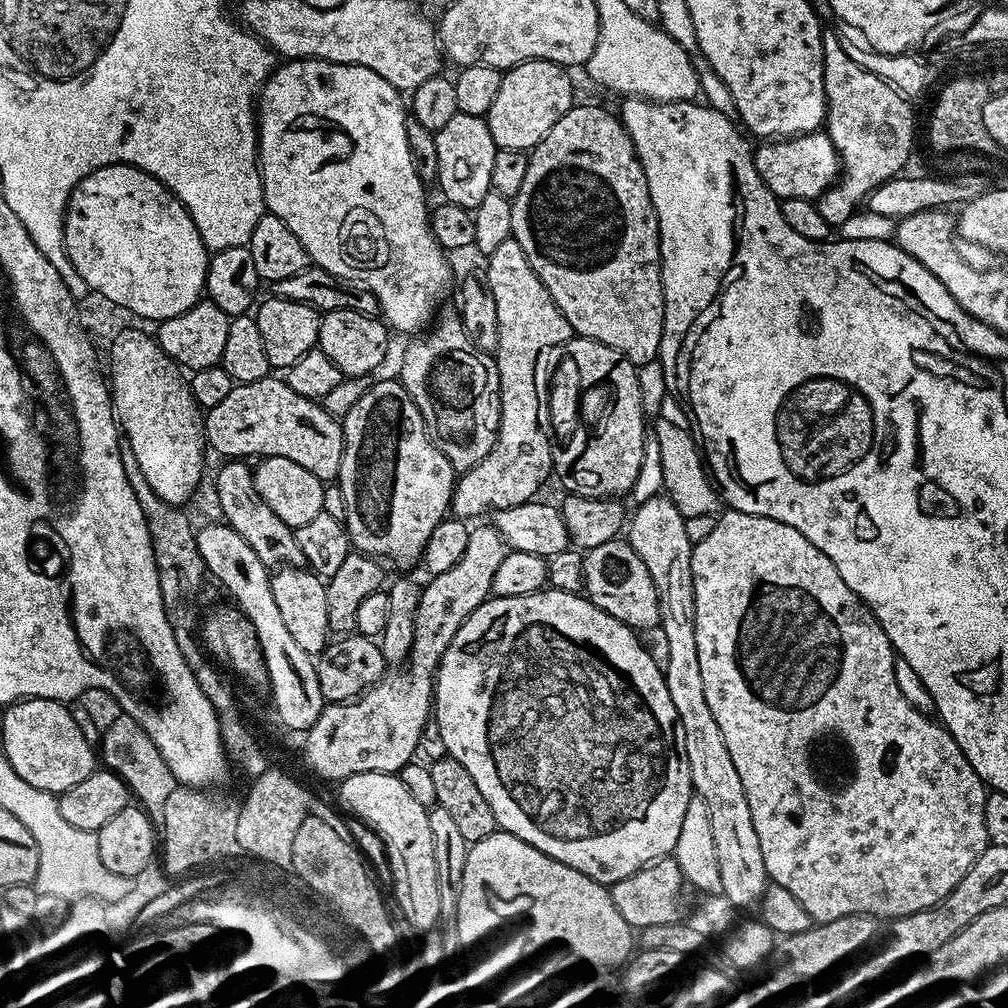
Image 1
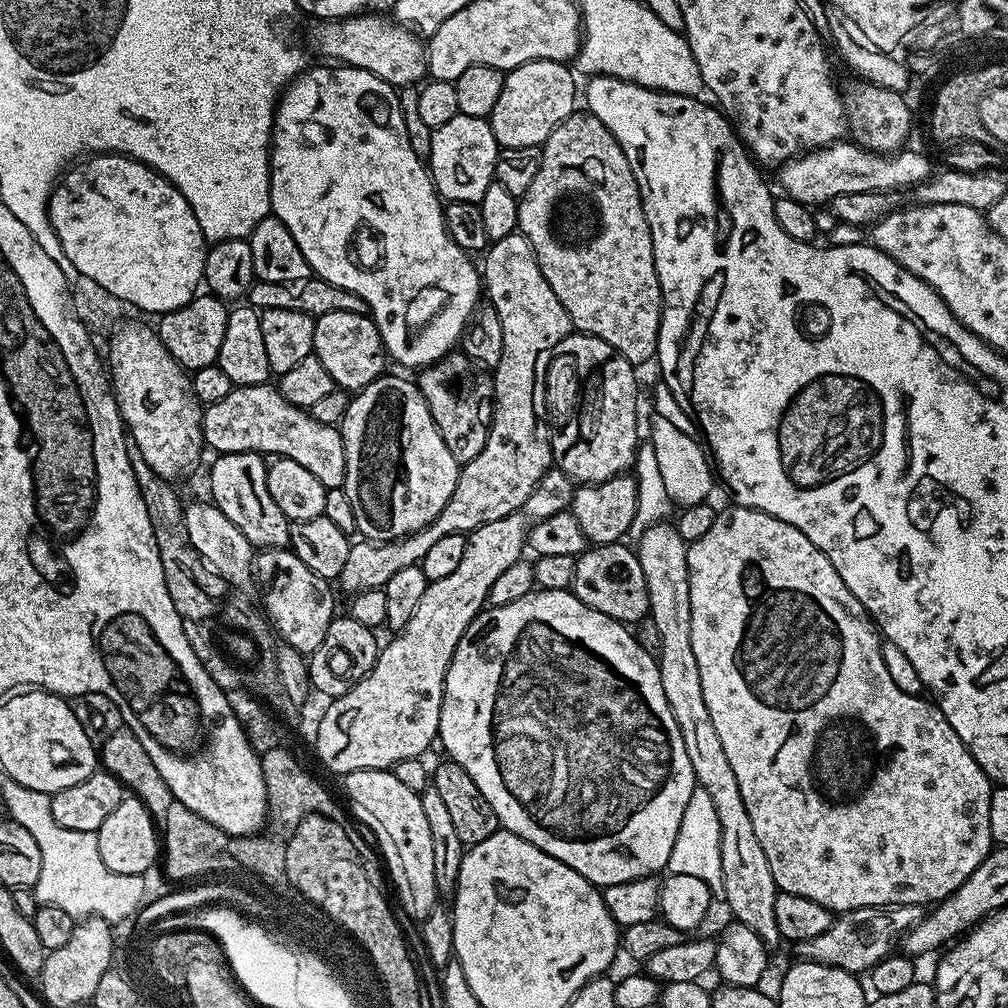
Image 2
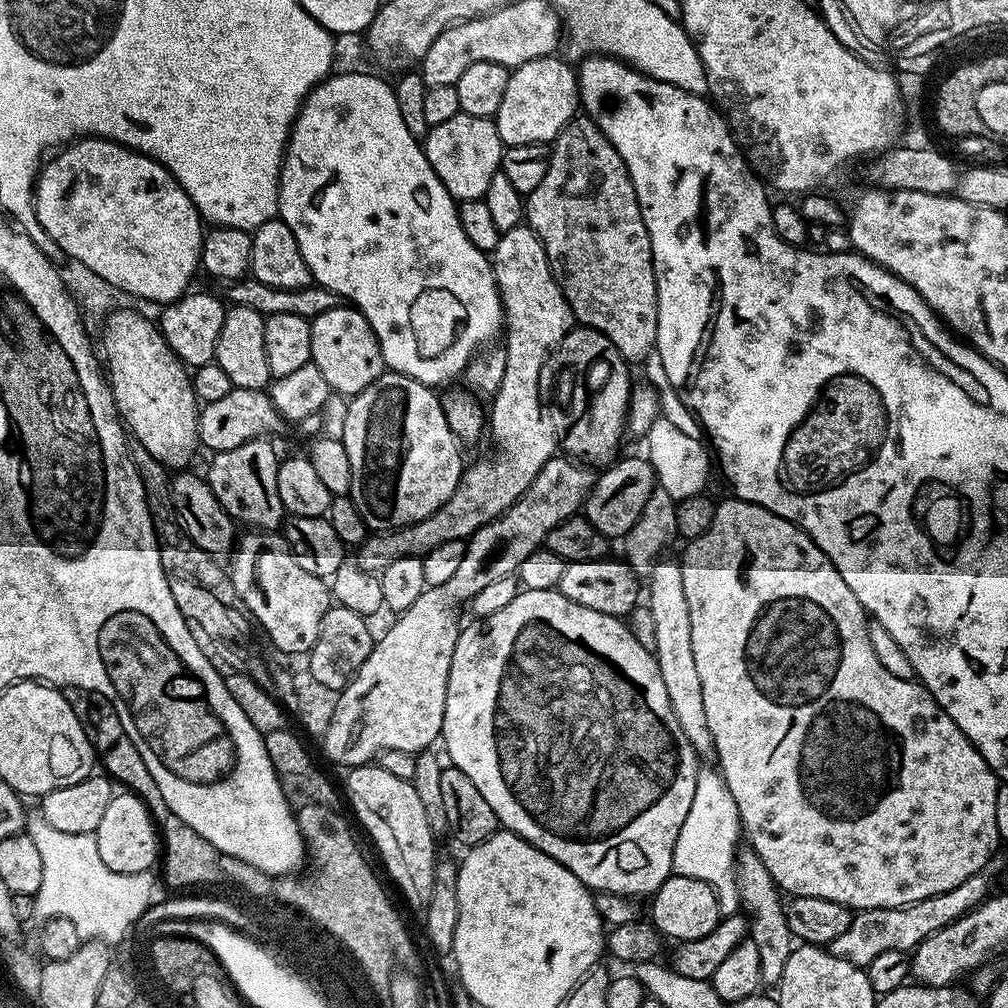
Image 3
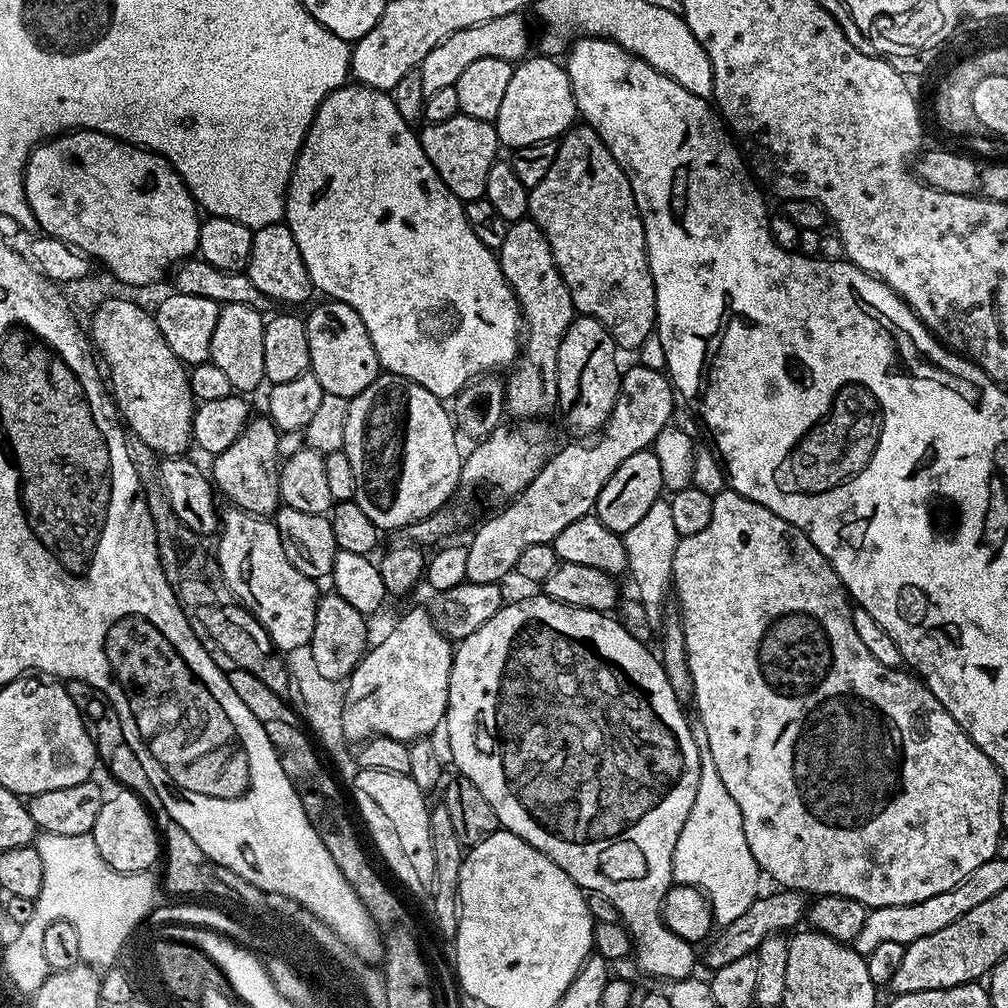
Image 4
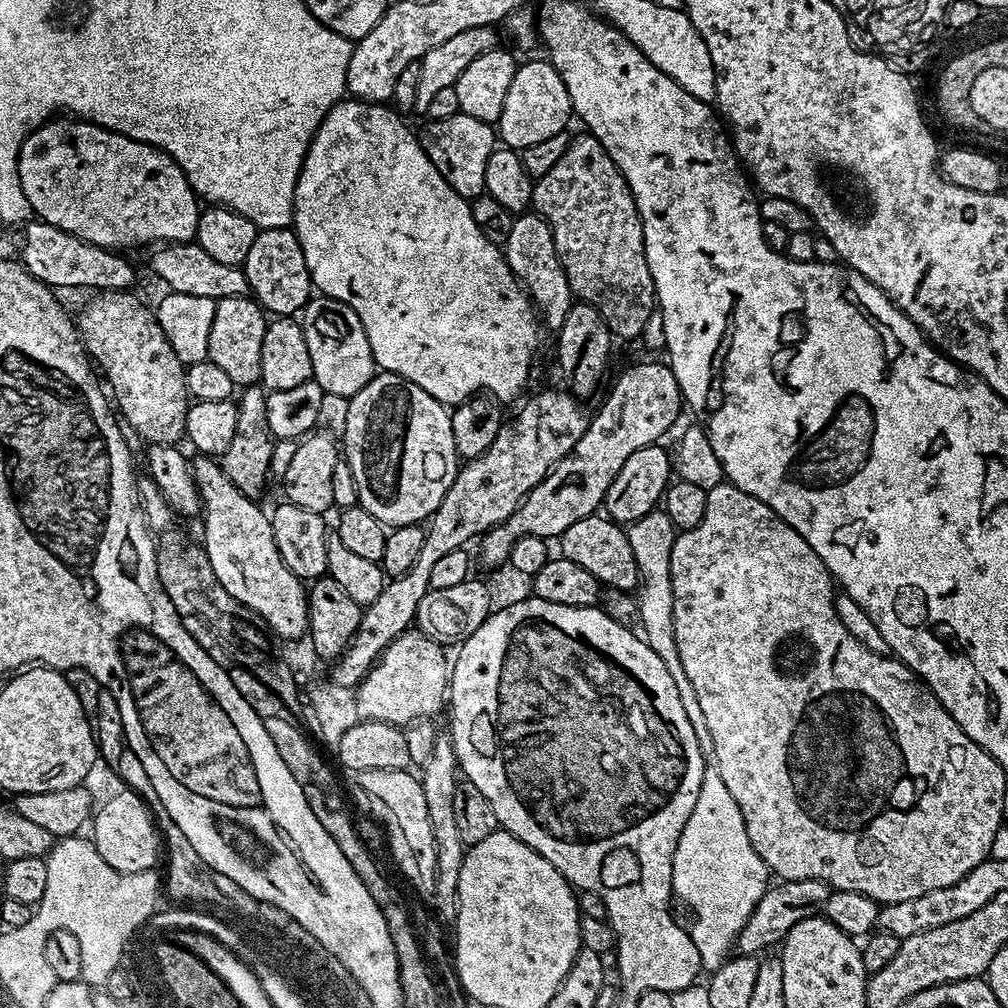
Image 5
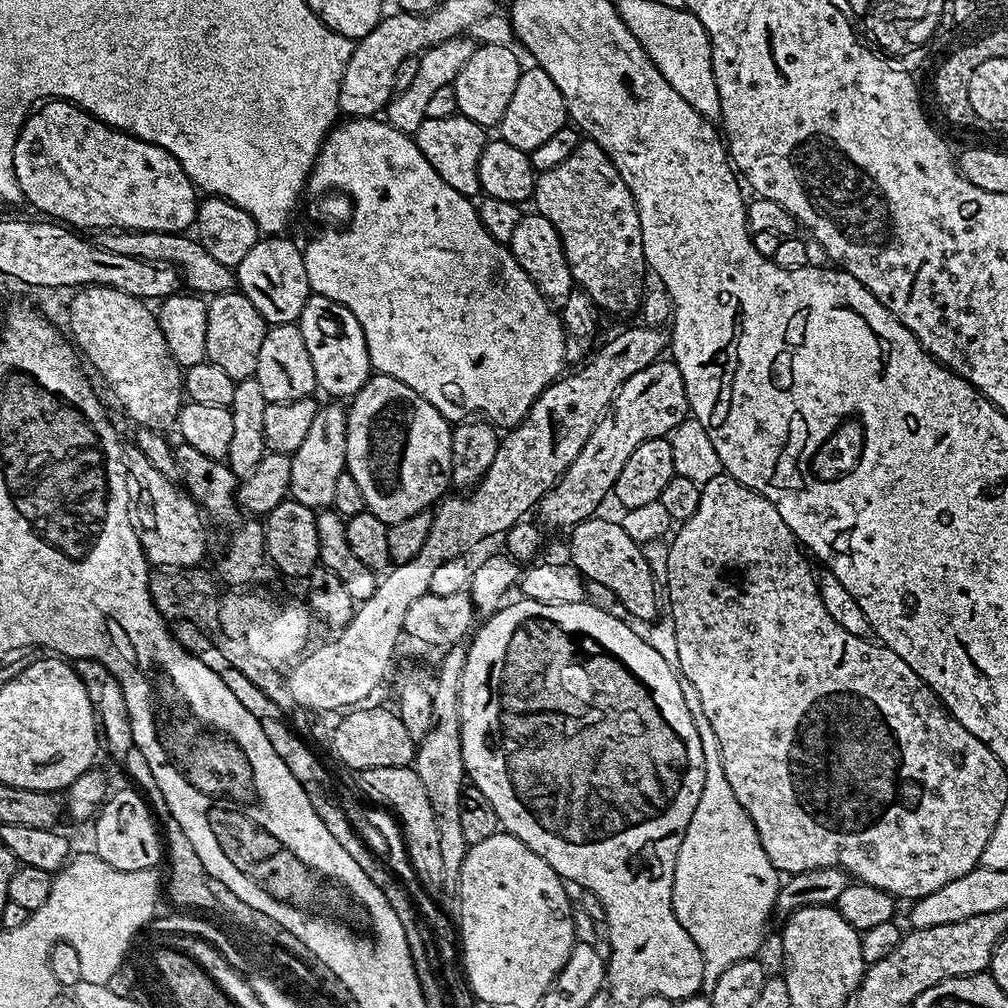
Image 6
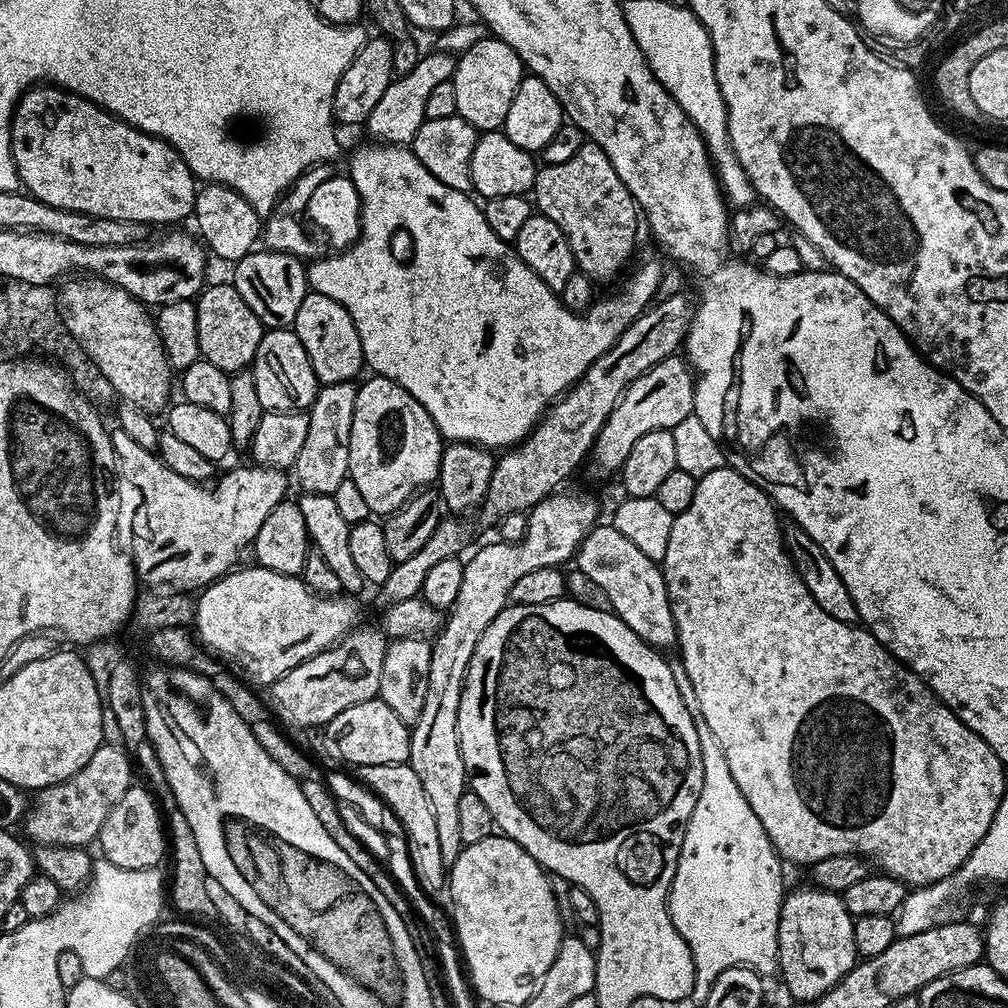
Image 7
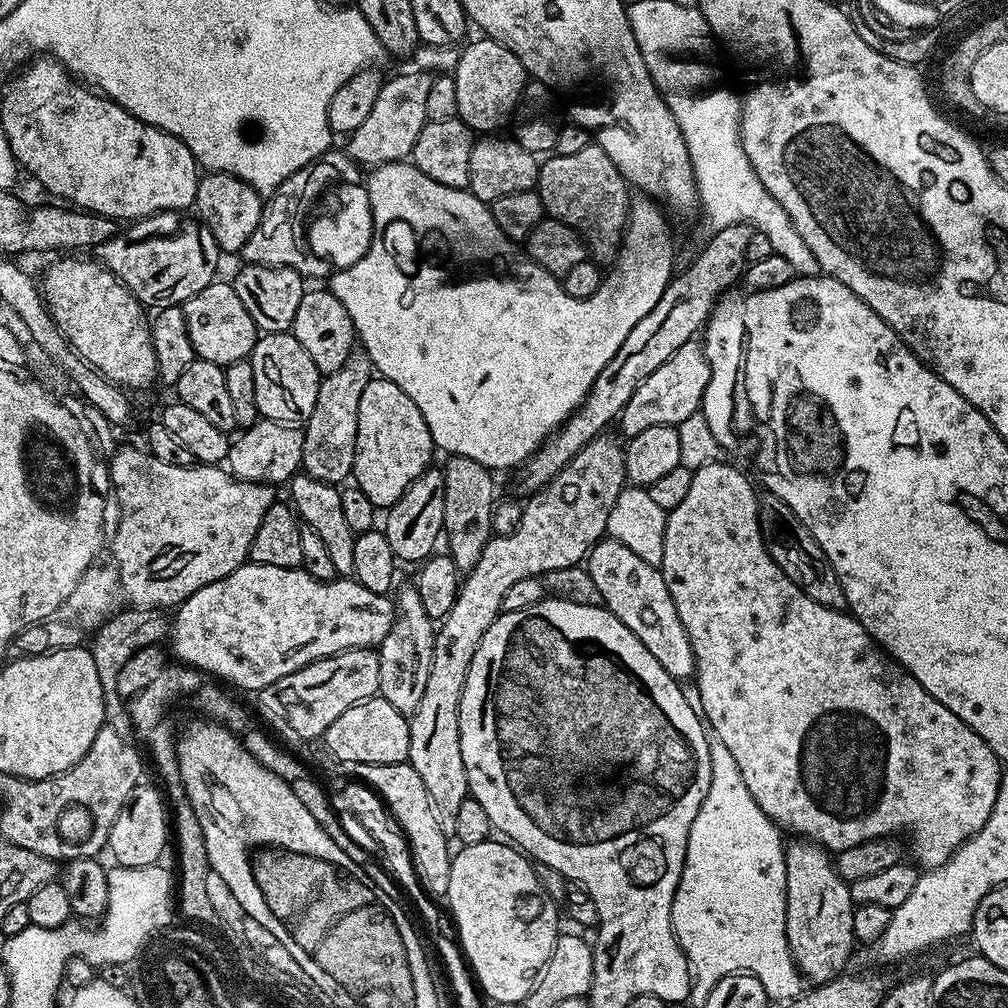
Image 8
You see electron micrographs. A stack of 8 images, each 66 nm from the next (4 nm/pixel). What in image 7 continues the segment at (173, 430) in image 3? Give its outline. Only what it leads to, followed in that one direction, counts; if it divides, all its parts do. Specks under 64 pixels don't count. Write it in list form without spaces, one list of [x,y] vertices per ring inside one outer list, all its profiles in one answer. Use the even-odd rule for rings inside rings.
[[[72,278],[68,282],[58,292],[58,315],[64,321],[65,330],[78,340],[82,350],[93,360],[94,368],[109,380],[121,401],[133,404],[147,414],[155,414],[160,407],[163,409],[169,403],[172,388],[174,392],[174,369],[162,346],[153,313],[117,284],[99,278]]]

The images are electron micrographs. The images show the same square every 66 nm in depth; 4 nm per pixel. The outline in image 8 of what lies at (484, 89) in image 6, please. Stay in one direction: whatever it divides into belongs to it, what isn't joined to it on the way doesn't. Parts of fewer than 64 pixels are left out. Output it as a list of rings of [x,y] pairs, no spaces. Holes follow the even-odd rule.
[[[479,39],[461,54],[454,69],[458,86],[456,115],[473,133],[492,134],[500,130],[508,119],[513,119],[526,87],[526,73],[522,62],[514,53],[506,50],[506,46],[502,46],[497,40]]]

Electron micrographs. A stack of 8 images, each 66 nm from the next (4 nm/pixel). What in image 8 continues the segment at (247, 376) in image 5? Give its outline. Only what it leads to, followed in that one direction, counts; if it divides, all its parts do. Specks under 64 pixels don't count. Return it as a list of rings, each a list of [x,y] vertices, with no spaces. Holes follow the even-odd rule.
[[[220,283],[207,284],[202,290],[198,290],[198,294],[185,300],[182,307],[188,323],[192,349],[195,350],[197,357],[206,362],[227,366],[251,357],[258,339],[258,329],[254,318],[250,318],[246,306],[242,306],[238,299],[232,283]]]

